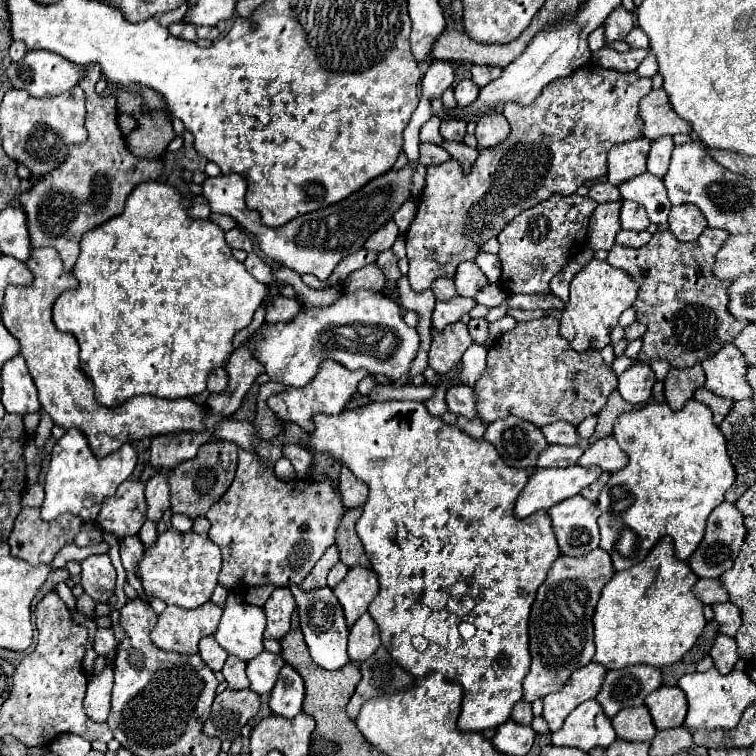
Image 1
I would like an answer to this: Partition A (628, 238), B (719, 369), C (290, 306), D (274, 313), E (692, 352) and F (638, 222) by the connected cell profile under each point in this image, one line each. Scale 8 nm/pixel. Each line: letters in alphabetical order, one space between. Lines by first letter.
A
B
C D
E
F

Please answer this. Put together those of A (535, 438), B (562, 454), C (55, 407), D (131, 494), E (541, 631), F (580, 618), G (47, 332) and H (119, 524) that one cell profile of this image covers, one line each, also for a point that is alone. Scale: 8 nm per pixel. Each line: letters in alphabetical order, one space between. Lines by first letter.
A
B
C G
D H
E F

